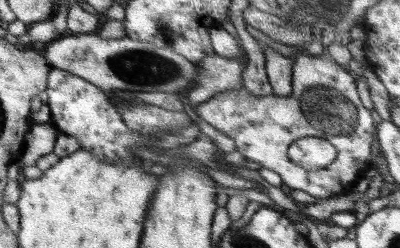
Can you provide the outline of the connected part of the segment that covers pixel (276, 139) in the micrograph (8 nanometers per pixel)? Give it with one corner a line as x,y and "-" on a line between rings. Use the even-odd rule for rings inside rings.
325,50
320,56
301,54
293,58
291,88
290,95
286,97
274,95
264,97
252,96
241,85
239,89
231,89
211,97
208,101
197,105
194,110
202,121
210,123
214,129
218,129
226,137
230,137
234,141
236,149
248,161
256,162
262,168
276,172
291,190
304,191
311,196
323,199
352,194
354,187
363,179
364,161
366,161
366,167
369,167
368,163
372,157
370,151
372,151
372,142
375,139
374,119
370,115
370,109
363,106
362,83
357,82
356,77
336,63
-
310,136
326,139
337,149
334,162
322,169
316,169
316,172
310,172
310,169
304,169
294,164
288,157
288,148
294,141

